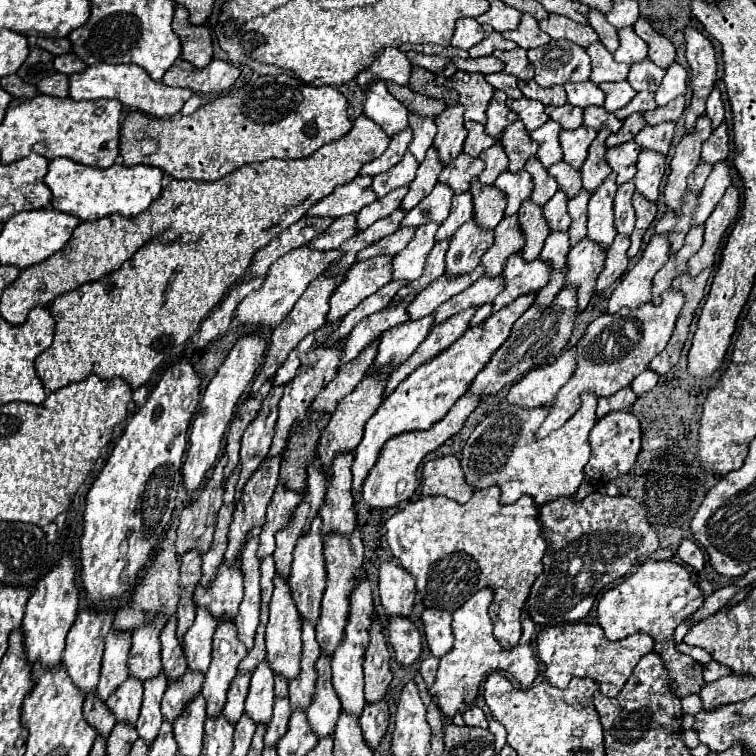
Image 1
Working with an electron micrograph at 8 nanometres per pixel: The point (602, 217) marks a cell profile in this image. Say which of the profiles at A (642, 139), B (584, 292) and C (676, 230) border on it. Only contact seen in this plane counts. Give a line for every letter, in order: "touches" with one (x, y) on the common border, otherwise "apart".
A: apart
B: touches (596, 242)
C: apart

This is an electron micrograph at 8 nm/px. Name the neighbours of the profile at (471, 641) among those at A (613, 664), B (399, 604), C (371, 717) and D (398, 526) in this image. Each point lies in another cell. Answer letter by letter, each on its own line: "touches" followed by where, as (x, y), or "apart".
A: touches (536, 657)
B: apart
C: apart
D: touches (491, 619)

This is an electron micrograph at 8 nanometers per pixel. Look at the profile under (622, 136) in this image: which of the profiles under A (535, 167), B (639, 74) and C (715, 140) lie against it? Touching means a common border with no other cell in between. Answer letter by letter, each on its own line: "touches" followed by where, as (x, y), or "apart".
A: apart
B: apart
C: apart

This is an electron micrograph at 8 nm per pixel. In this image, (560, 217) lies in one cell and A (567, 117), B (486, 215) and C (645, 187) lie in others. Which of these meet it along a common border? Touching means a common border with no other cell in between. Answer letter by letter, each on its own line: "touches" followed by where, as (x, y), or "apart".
A: apart
B: apart
C: apart

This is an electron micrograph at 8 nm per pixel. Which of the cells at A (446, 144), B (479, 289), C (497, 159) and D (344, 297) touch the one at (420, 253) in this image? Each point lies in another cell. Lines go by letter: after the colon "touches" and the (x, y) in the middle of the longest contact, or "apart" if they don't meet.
A: apart
B: apart
C: apart
D: touches (392, 267)

